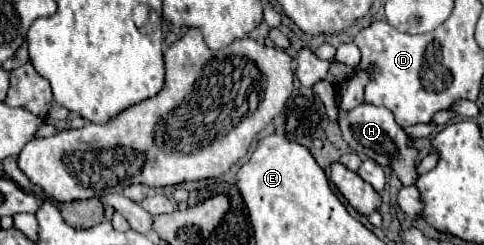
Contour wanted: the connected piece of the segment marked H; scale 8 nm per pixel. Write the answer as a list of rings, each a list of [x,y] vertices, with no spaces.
[[[360,103],[358,107],[354,107],[350,111],[338,111],[338,125],[340,125],[344,141],[348,143],[348,147],[352,151],[374,159],[382,167],[388,165],[400,177],[402,185],[416,183],[416,177],[418,177],[416,167],[414,167],[416,149],[412,149],[404,129],[394,121],[392,111],[388,111],[386,107],[370,105],[370,103]]]

